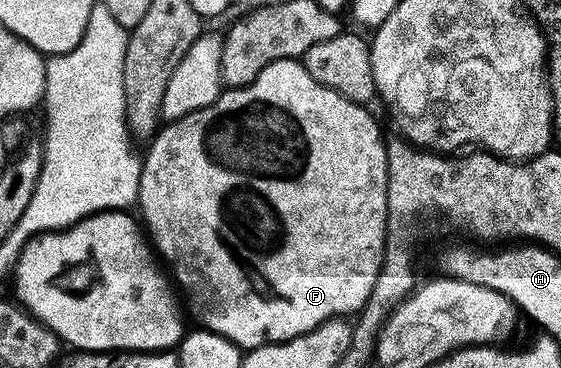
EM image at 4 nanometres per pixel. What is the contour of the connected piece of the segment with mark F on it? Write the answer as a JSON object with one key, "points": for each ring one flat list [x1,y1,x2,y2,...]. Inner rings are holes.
{"points":[[287,58,286,60,272,62,269,66,264,66,262,72,258,72,258,76,250,85,225,89,214,104,210,104,204,110,190,112,185,118,179,118,176,122,161,125,160,129,156,131,150,142,152,147,149,148,148,155,146,153,143,155,140,167,140,183,138,184,138,196,136,197,138,207,140,206,141,215,139,214,139,217,142,219,143,229,150,239,155,253,163,259,166,266,166,261,168,261,169,267,167,266,167,269,182,294,182,289,184,289,184,294,188,297,188,306,186,302,187,313,189,315,192,313,200,321,197,323,203,329,226,336,226,340,230,340,234,345,240,347,241,351,247,352,259,346,269,346,271,342,289,342,291,338,297,338,314,328,318,328,326,320,352,316,364,309,366,300,370,300,370,292,374,292,374,284,380,275,380,269,384,263,384,243,388,240,388,148,385,135,380,135,380,126,376,123,375,116,368,109,367,105,346,100,346,96,338,96,338,92,318,84,318,80,314,80,314,76,310,76,310,72,306,72,303,61]]}

